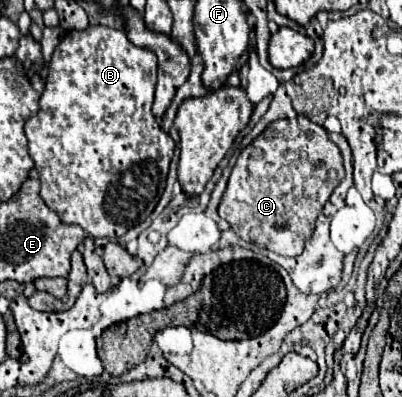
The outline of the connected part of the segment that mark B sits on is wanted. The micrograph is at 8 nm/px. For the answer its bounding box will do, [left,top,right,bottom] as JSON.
[24,27,174,239]

